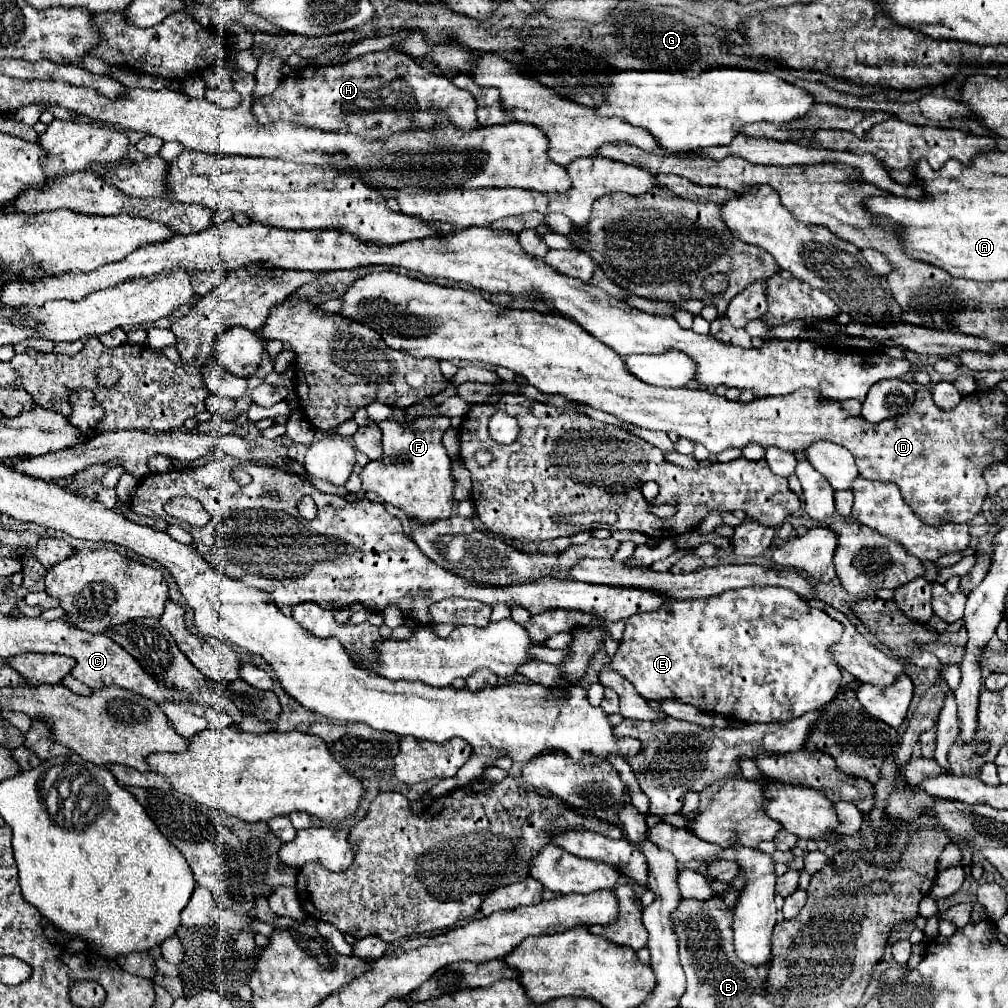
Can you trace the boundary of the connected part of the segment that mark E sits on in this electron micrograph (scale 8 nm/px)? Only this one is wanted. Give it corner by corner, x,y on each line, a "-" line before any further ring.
743,587
743,589
731,589
725,593
719,593
715,597
705,597
705,599
691,599
691,601
669,601
663,605
659,611
651,613
637,613
635,617
629,617
623,633
623,639
619,643
617,653
611,659
613,669
617,669
623,677
627,677
637,693
645,699
669,699
677,697
683,703
695,705
701,711
707,713
721,713
729,719
737,719
741,723
777,723
777,721
789,721
795,717
801,717
803,713
815,711
829,703
835,693
841,689
841,669
835,665
831,657
831,647
839,641
843,633
843,625
837,619
831,619
825,611
821,609
811,609
805,599
801,599
797,593
791,593
789,589
783,587

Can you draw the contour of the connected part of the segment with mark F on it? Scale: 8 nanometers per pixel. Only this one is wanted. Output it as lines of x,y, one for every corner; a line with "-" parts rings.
421,417
415,423
401,425
385,419
379,423
379,427
383,431
383,457
369,461
359,473
363,491
403,509
419,523
451,517
455,509
455,479
451,459
441,441
443,433
449,429
449,421
445,417

